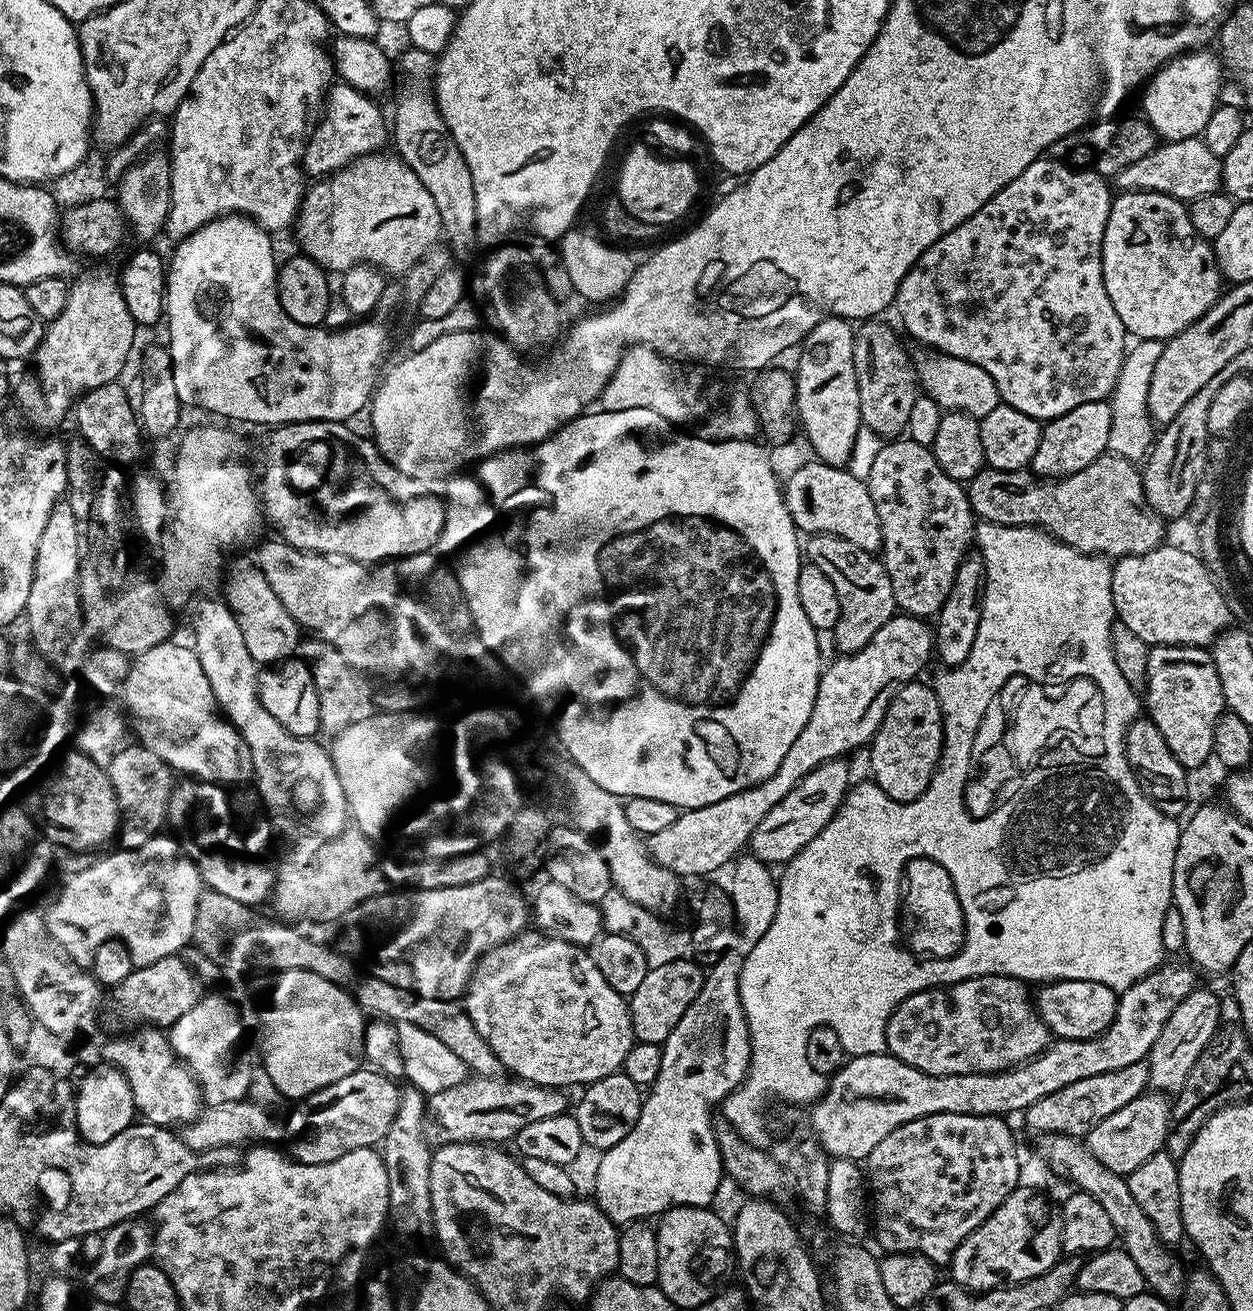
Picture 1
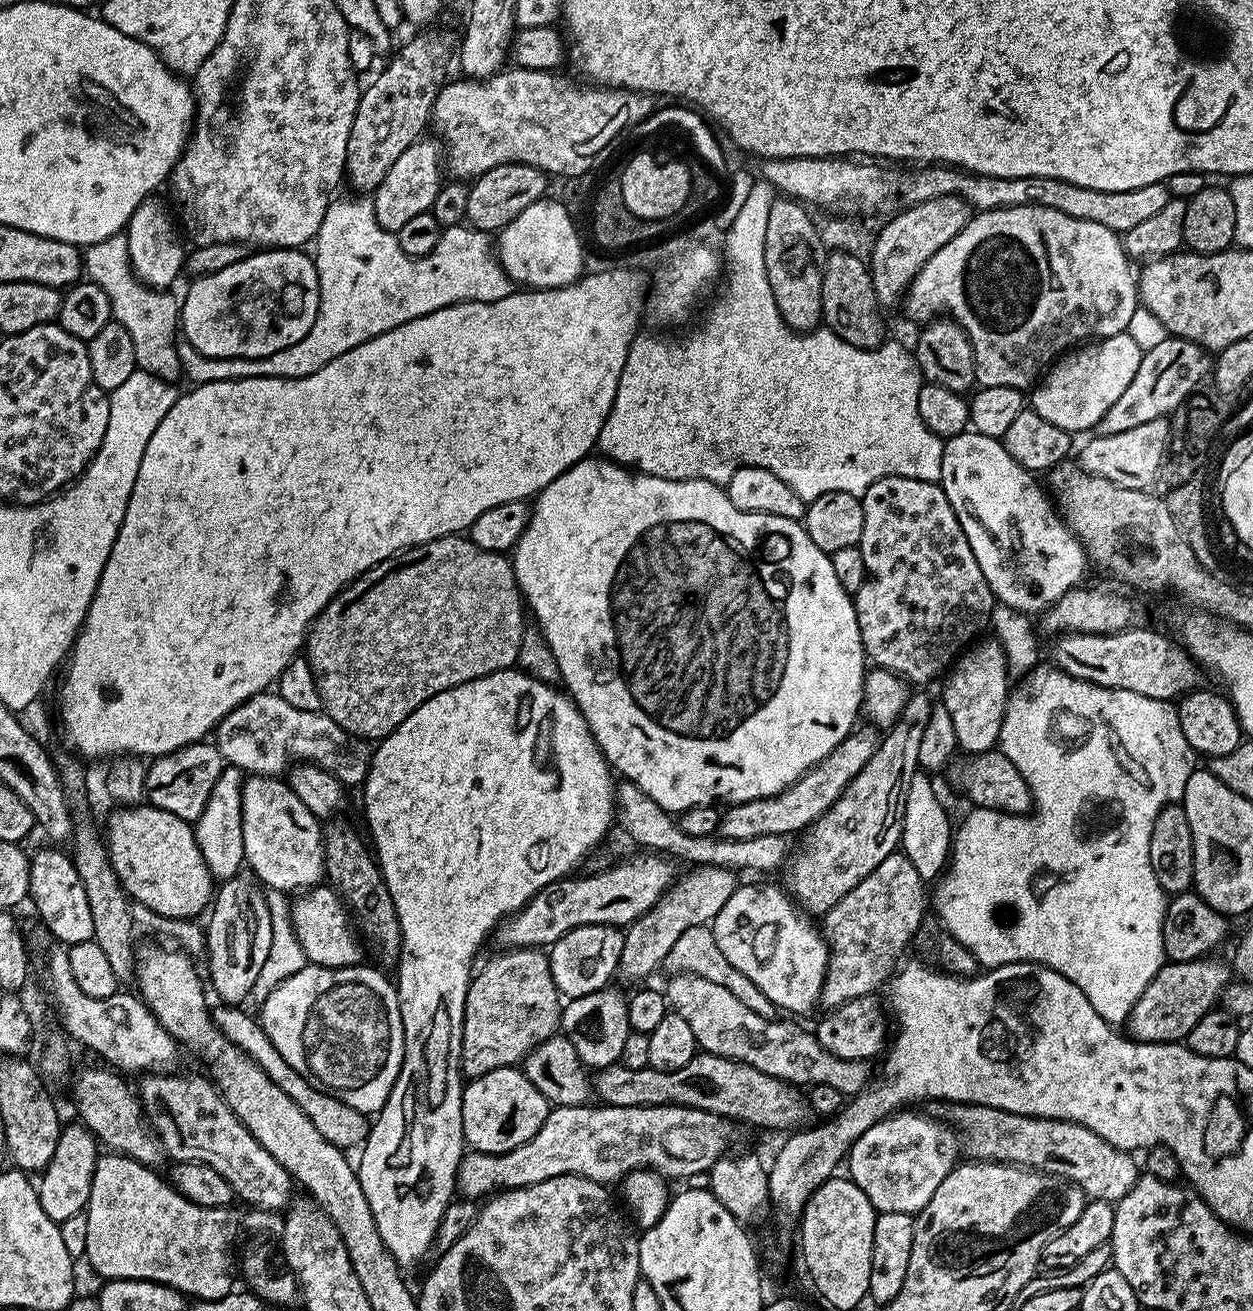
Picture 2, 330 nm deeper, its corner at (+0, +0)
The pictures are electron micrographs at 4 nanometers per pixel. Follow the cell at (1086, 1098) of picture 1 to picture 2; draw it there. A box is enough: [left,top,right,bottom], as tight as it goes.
[1126,958,1230,1044]

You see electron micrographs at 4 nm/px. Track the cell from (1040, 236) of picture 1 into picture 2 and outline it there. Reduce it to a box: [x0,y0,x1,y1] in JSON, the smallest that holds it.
[902,206,1137,390]

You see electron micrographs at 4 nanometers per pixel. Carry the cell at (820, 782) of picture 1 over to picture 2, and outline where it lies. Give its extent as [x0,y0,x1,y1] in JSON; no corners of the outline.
[619,865,738,980]

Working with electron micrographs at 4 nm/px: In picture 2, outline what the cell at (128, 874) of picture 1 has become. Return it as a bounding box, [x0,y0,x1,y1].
[194,766,246,882]

